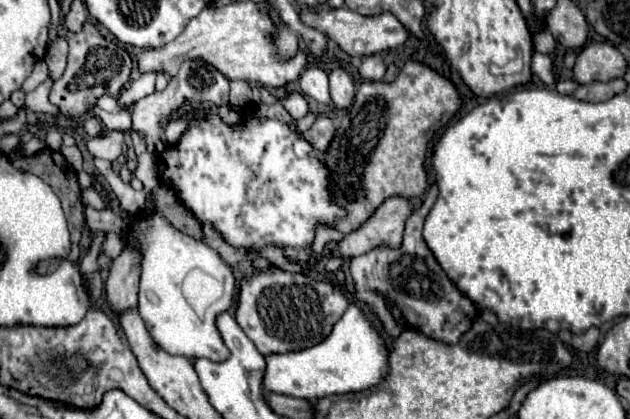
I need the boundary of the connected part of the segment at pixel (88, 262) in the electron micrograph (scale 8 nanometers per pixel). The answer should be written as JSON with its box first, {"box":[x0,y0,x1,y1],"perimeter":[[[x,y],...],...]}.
{"box":[78,233,104,277],"perimeter":[[[104,233],[96,237],[96,241],[94,241],[94,243],[92,243],[92,247],[88,249],[88,253],[86,253],[86,255],[82,257],[82,261],[78,263],[78,269],[80,269],[80,273],[82,273],[84,277],[86,277],[86,275],[90,275],[90,273],[100,271],[100,265],[98,265],[98,249],[100,249],[102,239],[104,239]]]}

